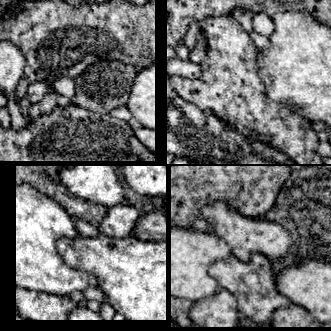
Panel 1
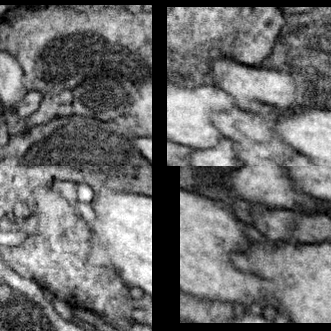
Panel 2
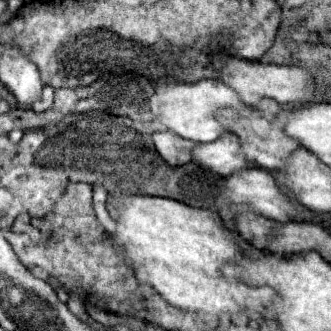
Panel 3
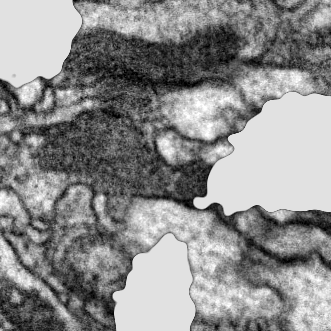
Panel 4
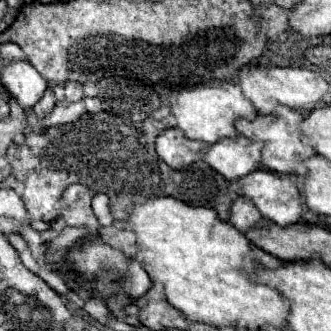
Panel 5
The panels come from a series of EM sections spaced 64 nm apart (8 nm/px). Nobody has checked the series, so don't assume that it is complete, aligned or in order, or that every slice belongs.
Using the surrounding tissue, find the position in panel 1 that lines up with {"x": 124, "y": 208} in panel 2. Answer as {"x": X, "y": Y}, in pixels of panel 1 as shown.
{"x": 305, "y": 40}

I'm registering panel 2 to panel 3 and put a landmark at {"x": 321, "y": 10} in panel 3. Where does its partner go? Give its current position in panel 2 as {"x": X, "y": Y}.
{"x": 322, "y": 17}

